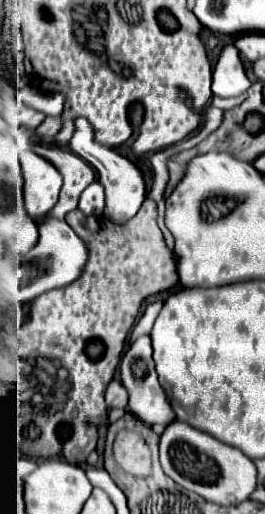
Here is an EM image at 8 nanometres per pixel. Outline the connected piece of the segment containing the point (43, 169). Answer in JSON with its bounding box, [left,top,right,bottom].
[21,151,63,221]

